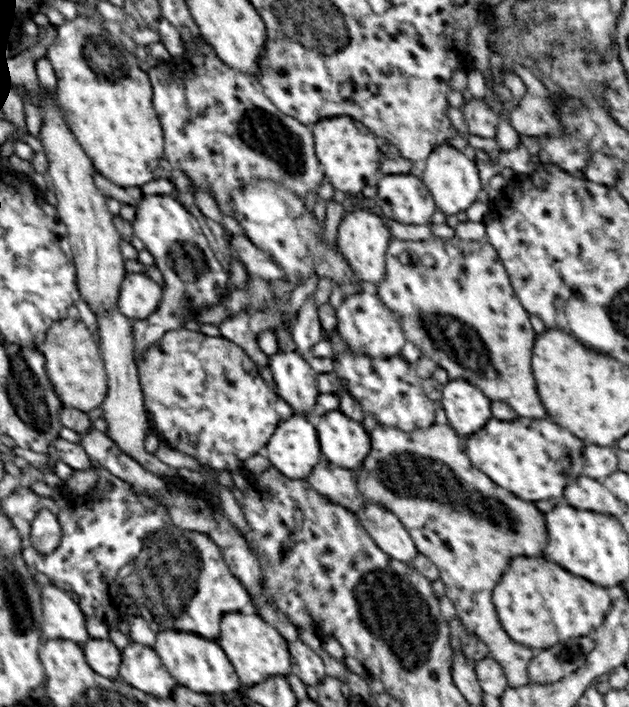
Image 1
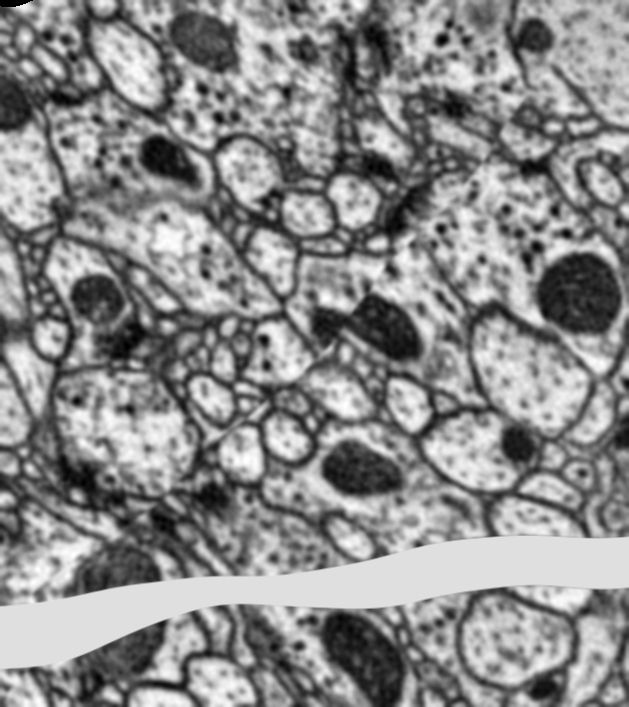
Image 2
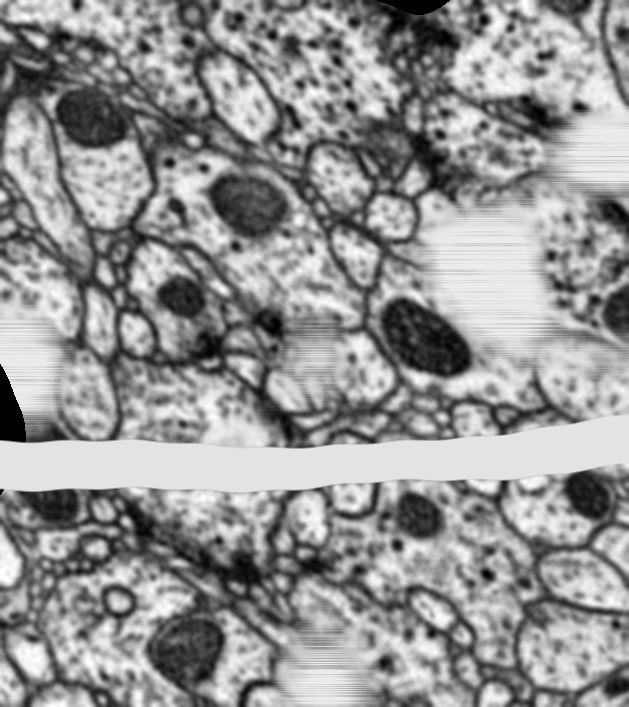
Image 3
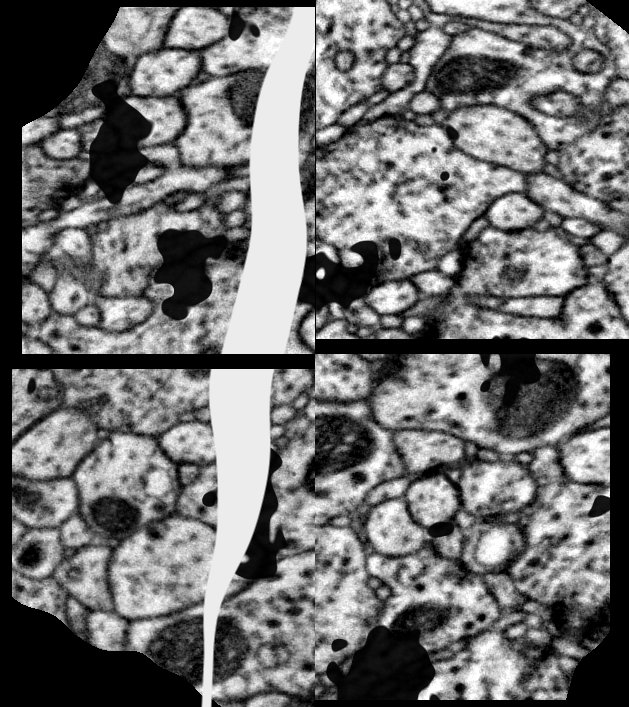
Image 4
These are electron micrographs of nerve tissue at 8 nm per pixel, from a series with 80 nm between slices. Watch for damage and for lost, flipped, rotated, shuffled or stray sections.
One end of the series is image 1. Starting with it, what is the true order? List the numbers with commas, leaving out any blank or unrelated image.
1, 2, 3, 4

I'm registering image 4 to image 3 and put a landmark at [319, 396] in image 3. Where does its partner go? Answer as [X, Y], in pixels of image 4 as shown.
[364, 322]

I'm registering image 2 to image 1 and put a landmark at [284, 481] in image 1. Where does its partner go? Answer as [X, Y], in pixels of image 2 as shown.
[235, 489]

